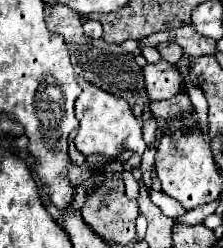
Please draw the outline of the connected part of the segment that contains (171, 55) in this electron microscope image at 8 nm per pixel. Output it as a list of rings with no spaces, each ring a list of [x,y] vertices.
[[[167,42],[163,46],[157,46],[157,50],[161,52],[161,58],[171,64],[175,64],[183,56],[183,50],[179,50],[179,46],[175,46],[175,42]]]

